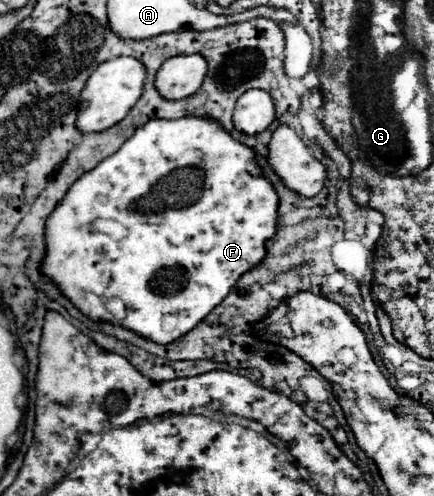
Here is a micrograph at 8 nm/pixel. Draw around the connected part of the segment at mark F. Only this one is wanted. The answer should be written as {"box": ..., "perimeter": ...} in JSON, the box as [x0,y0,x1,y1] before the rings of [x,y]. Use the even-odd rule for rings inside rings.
{"box":[40,116,278,346],"perimeter":[[[196,116],[180,118],[180,120],[150,120],[144,126],[136,128],[134,136],[128,138],[118,152],[104,158],[96,168],[80,176],[68,188],[64,198],[56,204],[44,226],[46,250],[40,262],[40,272],[42,276],[50,278],[58,286],[58,290],[90,320],[110,322],[114,326],[128,328],[130,332],[136,332],[142,338],[166,346],[178,340],[180,336],[184,336],[186,332],[190,332],[214,306],[218,306],[228,296],[228,292],[244,272],[248,272],[250,268],[262,262],[266,254],[264,242],[276,234],[276,210],[278,210],[276,190],[260,174],[260,166],[254,160],[254,152],[248,146],[236,142],[232,136],[228,136],[218,122],[196,118]],[[104,298],[118,298],[123,302],[123,312],[115,312],[115,316],[118,313],[124,314],[120,317],[121,320],[115,319],[118,317],[108,312]]]}

